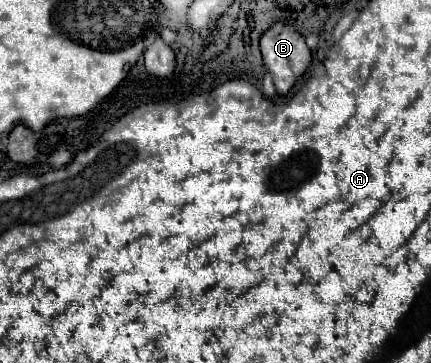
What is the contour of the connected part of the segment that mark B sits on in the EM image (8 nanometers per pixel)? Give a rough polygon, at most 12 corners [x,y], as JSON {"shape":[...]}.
{"shape":[[276,23],[262,35],[276,93],[288,95],[312,63],[304,37]]}

